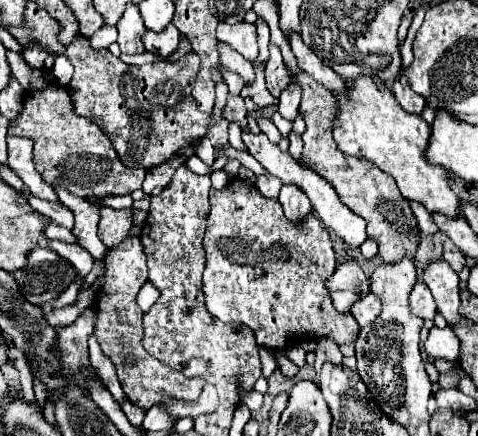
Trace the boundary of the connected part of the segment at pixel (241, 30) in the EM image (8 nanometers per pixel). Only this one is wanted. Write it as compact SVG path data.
M240 21L235 25L219 22L216 29L216 37L220 41L226 41L232 49L236 49L244 59L254 61L258 57L258 35L256 35L256 25Z

